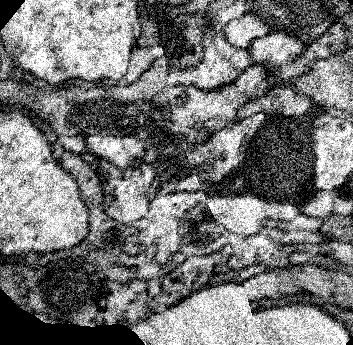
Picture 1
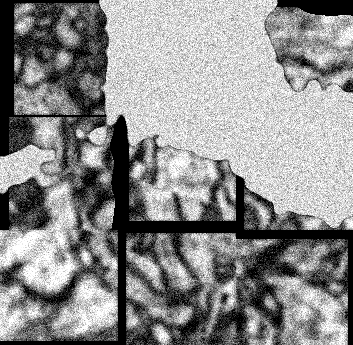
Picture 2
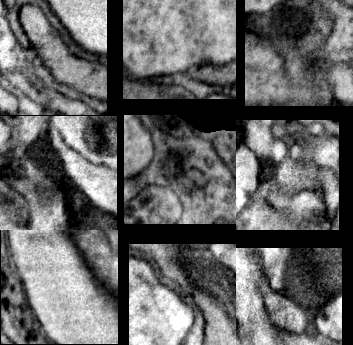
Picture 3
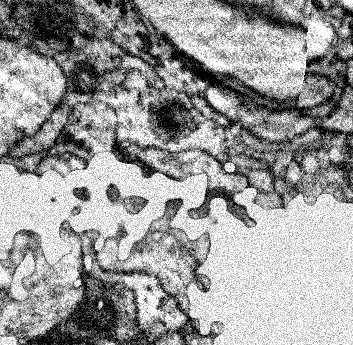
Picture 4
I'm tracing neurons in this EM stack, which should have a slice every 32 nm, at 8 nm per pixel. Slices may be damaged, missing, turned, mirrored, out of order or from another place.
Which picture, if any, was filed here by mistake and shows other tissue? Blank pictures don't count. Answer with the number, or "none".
2

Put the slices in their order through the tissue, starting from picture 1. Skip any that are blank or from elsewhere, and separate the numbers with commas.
1, 3, 4

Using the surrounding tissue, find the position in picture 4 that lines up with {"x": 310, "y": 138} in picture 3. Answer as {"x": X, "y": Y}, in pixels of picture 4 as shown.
{"x": 314, "y": 145}

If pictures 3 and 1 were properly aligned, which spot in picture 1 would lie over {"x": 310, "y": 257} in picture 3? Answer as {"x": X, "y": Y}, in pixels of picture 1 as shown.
{"x": 267, "y": 161}

